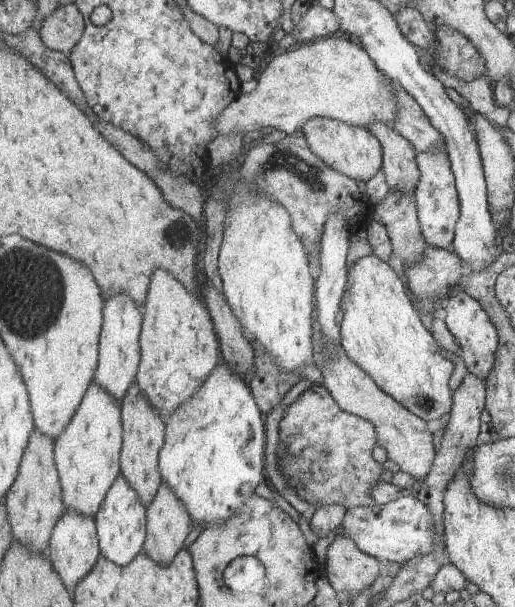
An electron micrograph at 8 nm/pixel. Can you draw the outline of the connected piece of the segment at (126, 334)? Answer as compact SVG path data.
M126 291L120 296L116 294L114 298L108 300L106 308L104 308L103 331L99 344L99 367L95 381L101 384L105 389L108 389L120 402L131 384L136 382L138 369L141 361L141 332L143 330L143 310L139 304Z

